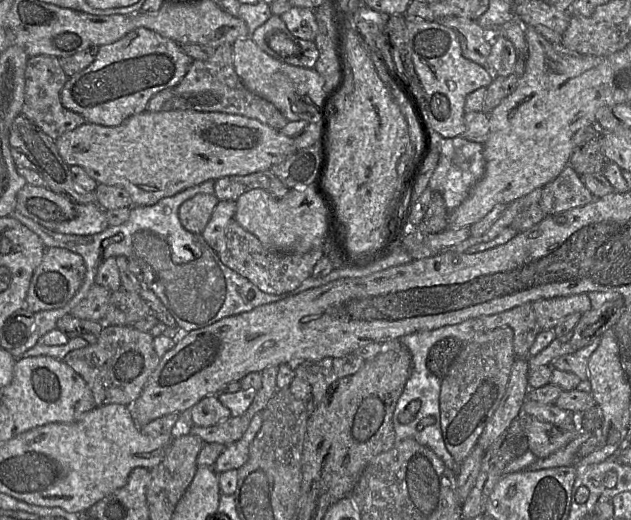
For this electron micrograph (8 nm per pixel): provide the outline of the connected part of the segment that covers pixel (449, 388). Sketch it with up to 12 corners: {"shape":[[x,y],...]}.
{"shape":[[509,327],[476,333],[441,382],[458,465],[498,408],[516,356]]}

